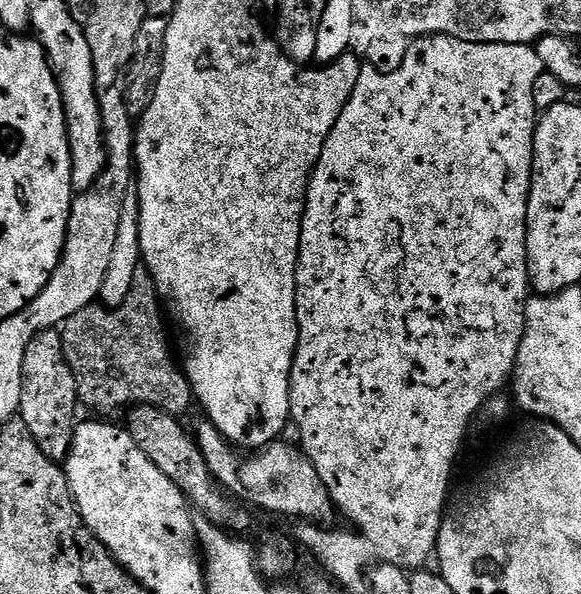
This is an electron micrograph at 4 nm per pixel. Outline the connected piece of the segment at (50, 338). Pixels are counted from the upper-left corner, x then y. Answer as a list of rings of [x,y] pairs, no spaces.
[[[59,330],[43,331],[26,345],[26,357],[22,360],[22,405],[18,418],[30,429],[38,449],[55,463],[63,464],[72,448],[78,416],[78,396],[74,373],[66,359]]]

